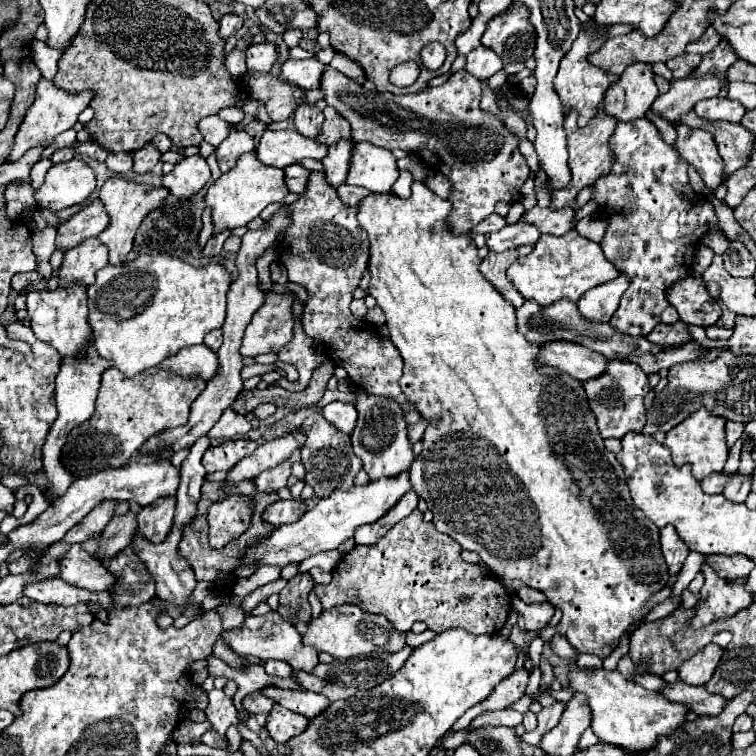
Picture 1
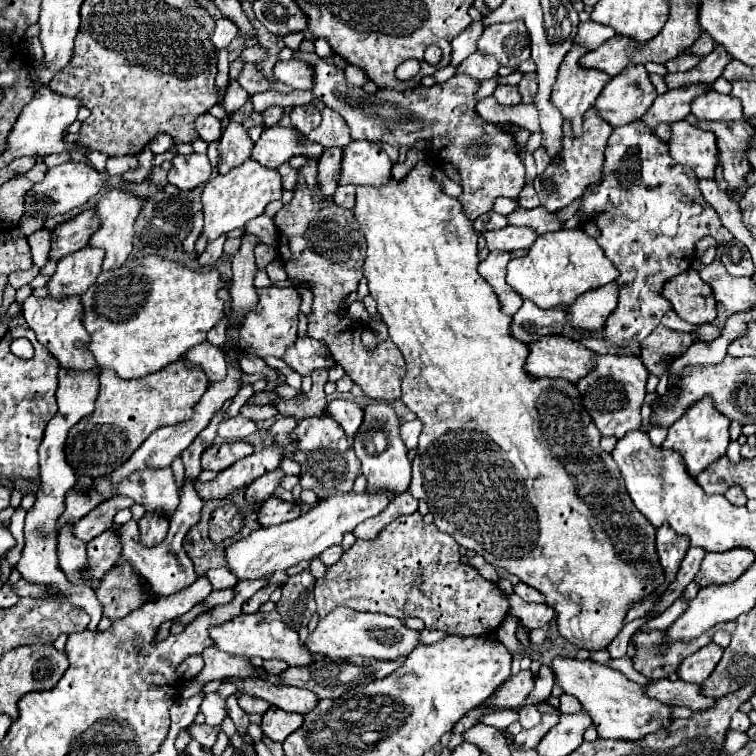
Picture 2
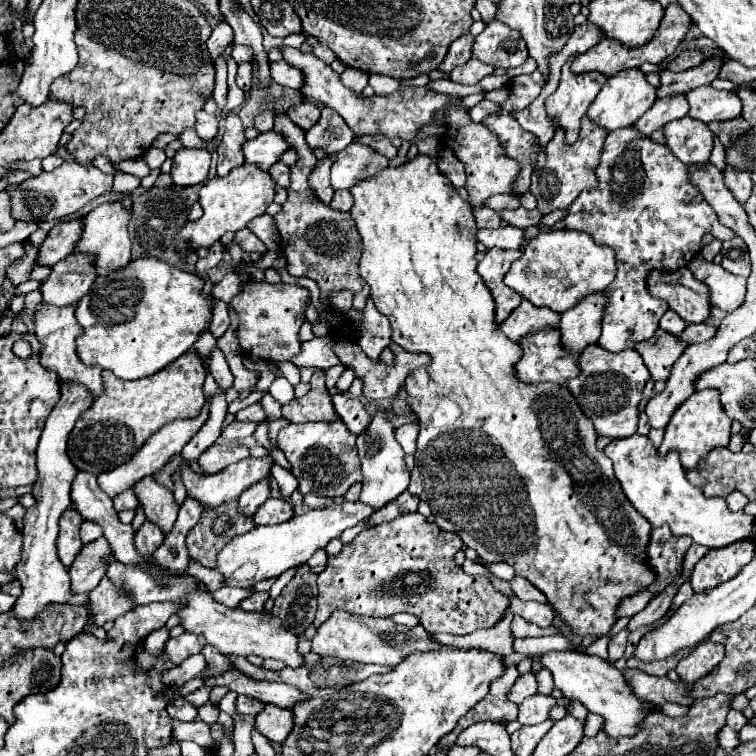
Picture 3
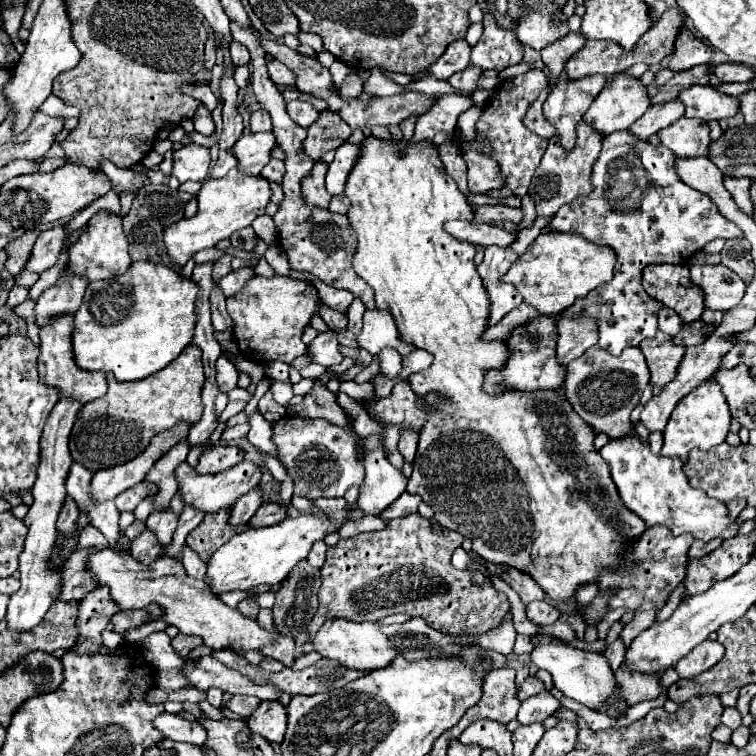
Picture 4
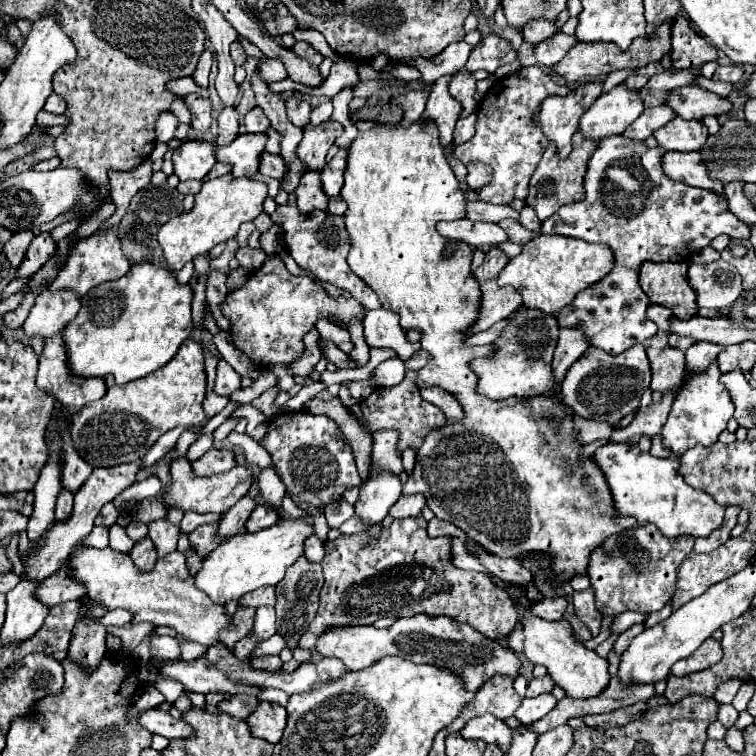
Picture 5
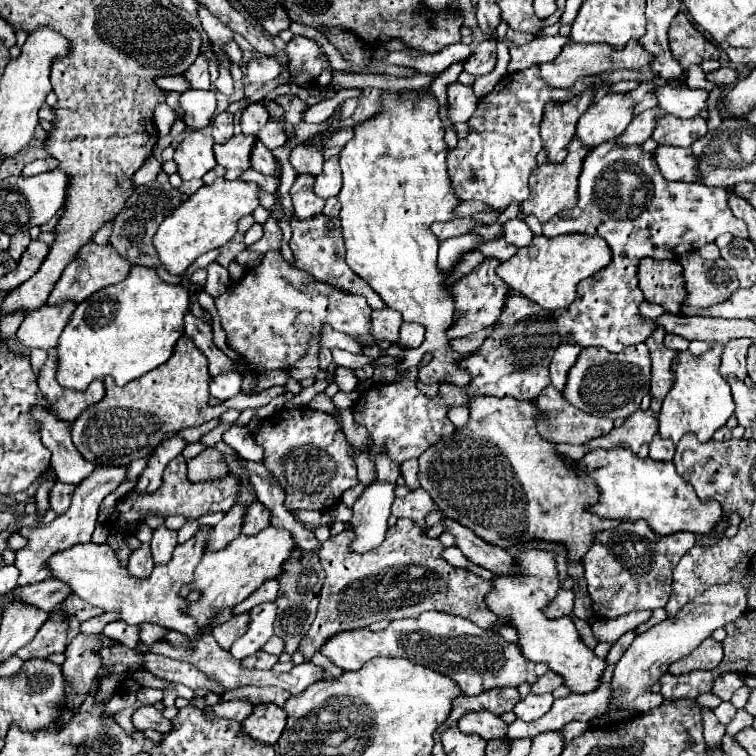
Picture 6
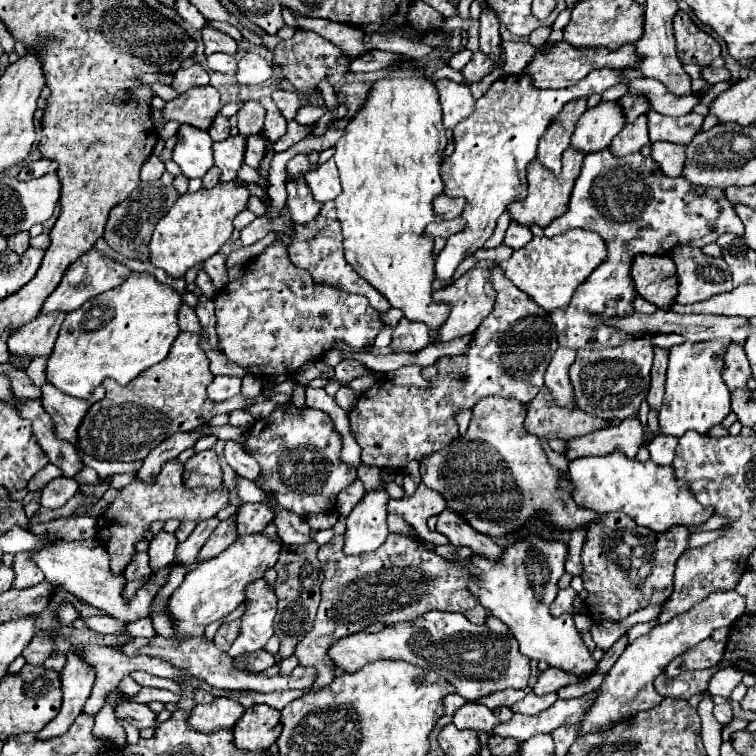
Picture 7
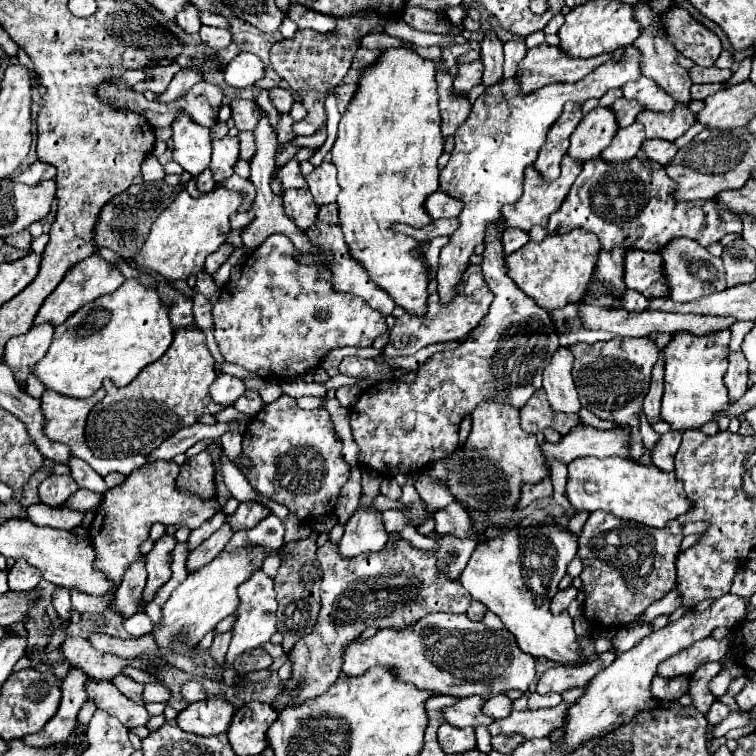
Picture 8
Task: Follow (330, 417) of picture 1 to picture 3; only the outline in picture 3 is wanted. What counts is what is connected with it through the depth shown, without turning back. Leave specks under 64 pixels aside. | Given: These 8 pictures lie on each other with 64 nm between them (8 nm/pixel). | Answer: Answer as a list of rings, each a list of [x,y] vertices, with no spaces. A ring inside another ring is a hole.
[[[338,392],[332,396],[332,402],[334,402],[334,410],[338,412],[338,416],[352,434],[358,436],[360,432],[364,432],[364,428],[368,428],[372,416],[364,410],[364,404],[358,398],[350,398]]]

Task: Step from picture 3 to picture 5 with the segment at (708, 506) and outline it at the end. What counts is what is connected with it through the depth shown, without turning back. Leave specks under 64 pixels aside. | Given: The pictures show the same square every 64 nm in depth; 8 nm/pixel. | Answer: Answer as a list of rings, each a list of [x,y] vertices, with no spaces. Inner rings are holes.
[[[604,444],[590,456],[602,470],[608,488],[612,492],[614,512],[620,516],[632,516],[638,524],[654,524],[664,536],[690,534],[694,538],[708,536],[724,520],[724,506],[720,506],[706,492],[694,490],[684,482],[678,472],[676,458],[654,458],[648,452],[640,452],[630,444]]]

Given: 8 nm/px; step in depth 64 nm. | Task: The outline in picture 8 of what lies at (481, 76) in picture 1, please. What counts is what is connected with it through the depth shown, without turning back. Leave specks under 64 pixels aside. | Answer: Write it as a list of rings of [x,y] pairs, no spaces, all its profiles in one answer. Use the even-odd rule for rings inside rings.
[[[430,46],[430,48],[416,48],[418,54],[422,54],[424,58],[432,58],[438,64],[438,94],[440,94],[440,112],[442,112],[442,136],[444,140],[454,136],[456,130],[460,128],[460,124],[464,124],[464,120],[470,114],[470,104],[464,96],[454,96],[452,94],[452,76],[448,72],[448,68],[444,66],[442,60],[442,50],[438,46]]]

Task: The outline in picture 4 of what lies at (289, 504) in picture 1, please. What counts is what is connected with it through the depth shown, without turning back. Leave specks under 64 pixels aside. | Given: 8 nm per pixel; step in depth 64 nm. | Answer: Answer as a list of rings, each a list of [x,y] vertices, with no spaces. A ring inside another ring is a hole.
[[[262,504],[248,524],[250,528],[266,528],[266,526],[278,524],[284,518],[286,518],[286,508],[278,504]]]

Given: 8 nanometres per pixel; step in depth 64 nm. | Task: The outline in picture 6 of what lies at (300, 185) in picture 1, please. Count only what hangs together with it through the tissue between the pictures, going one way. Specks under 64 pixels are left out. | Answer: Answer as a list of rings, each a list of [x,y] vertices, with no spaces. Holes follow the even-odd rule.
[[[256,140],[254,148],[252,148],[252,168],[266,174],[266,176],[272,176],[274,170],[276,170],[276,164],[274,164],[274,156],[272,152],[264,146],[262,140]]]

